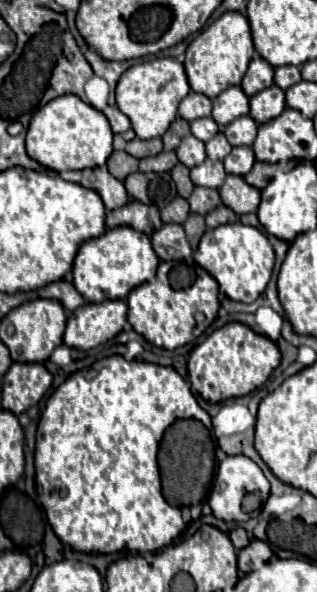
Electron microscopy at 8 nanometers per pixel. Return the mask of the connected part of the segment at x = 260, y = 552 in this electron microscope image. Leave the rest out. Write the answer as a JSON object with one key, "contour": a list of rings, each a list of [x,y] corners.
{"contour":[[[253,538],[251,544],[239,552],[239,570],[243,574],[247,574],[247,572],[251,572],[253,562],[267,562],[271,556],[273,556],[271,546],[263,540]]]}

